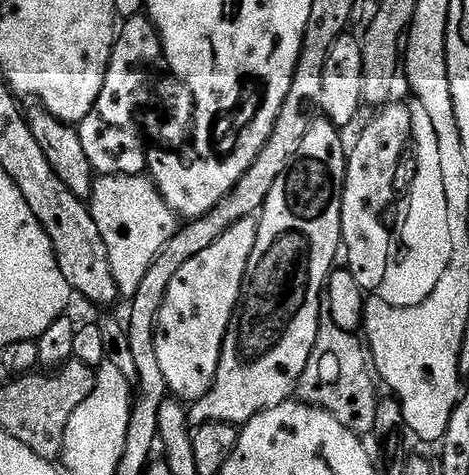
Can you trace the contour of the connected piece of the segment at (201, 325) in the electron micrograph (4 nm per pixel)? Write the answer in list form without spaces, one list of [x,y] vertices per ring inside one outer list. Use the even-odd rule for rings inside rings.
[[[251,217],[236,221],[208,249],[196,253],[180,269],[176,269],[176,277],[168,285],[168,293],[164,293],[164,301],[158,310],[158,321],[154,325],[154,344],[156,345],[156,361],[160,361],[160,373],[164,373],[166,390],[173,398],[189,405],[195,403],[208,389],[212,389],[214,378],[220,365],[222,346],[226,344],[226,333],[234,317],[234,308],[242,296],[242,282],[246,276],[246,262],[252,257],[252,249],[258,236],[258,219]]]

